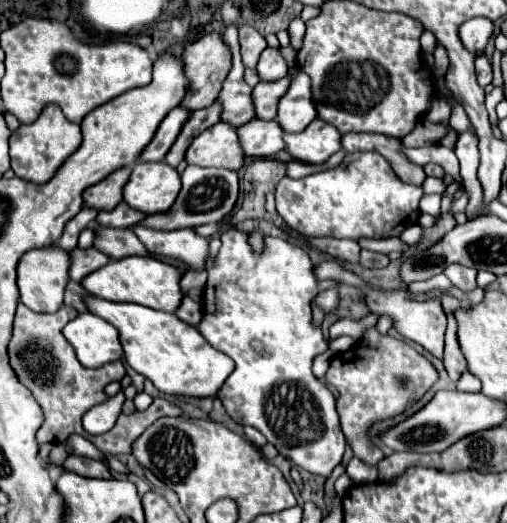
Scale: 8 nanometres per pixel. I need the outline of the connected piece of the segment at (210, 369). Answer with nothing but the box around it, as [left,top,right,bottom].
[87,297,235,397]

